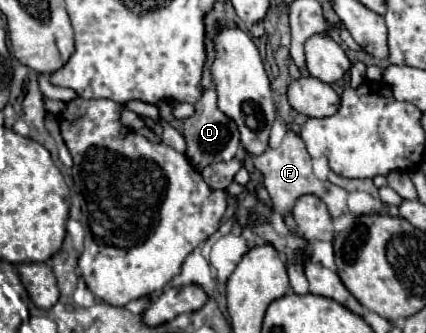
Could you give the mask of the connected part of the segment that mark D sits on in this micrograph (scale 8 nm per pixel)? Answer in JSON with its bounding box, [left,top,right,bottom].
[183,90,239,172]

